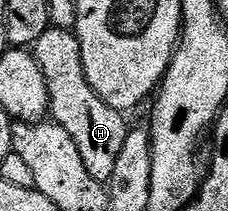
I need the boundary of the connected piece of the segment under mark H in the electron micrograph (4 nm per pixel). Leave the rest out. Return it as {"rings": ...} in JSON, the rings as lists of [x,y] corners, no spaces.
{"rings":[[[51,26],[44,37],[34,43],[32,54],[46,78],[49,114],[53,122],[60,124],[68,132],[68,137],[76,141],[76,149],[80,149],[88,173],[92,173],[98,183],[109,184],[112,169],[116,169],[116,157],[120,157],[120,149],[126,140],[127,116],[112,109],[94,92],[92,85],[88,85],[80,41],[74,31]]]}

